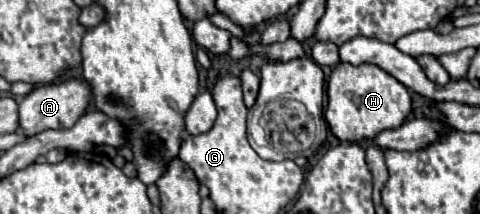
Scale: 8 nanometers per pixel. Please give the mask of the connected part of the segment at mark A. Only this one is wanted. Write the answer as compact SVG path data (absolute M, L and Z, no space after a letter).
M68 79L62 83L48 83L34 87L20 103L20 127L24 135L40 133L42 129L70 129L92 101L92 89L84 79Z

